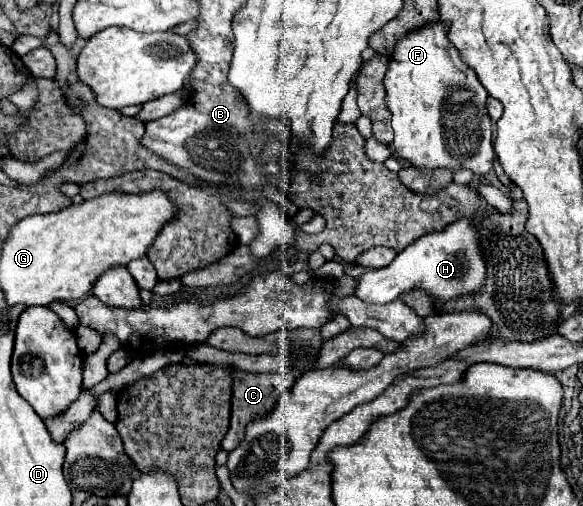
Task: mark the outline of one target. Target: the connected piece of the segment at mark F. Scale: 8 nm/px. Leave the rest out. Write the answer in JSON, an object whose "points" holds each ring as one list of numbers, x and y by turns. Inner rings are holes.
{"points":[[437,20,397,40,385,74,387,108,395,130,393,148,419,168,449,168,457,172,463,166,477,176,485,176,493,168,495,158,491,120,485,108,489,94,475,70,449,44,447,28,443,20]]}

